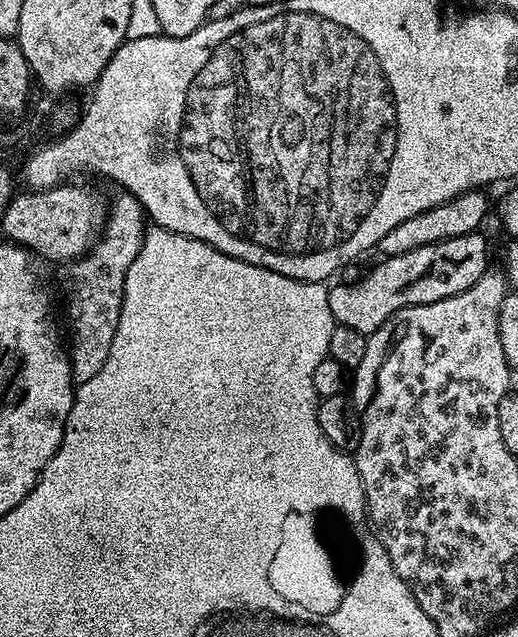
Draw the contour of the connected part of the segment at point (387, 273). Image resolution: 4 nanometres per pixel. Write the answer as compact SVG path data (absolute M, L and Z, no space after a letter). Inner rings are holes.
M477 231L458 235L454 239L406 251L406 255L384 257L361 281L352 281L349 285L333 284L328 298L336 324L354 327L354 331L367 335L382 327L382 323L400 309L434 303L474 287L490 267L488 241L482 234Z

